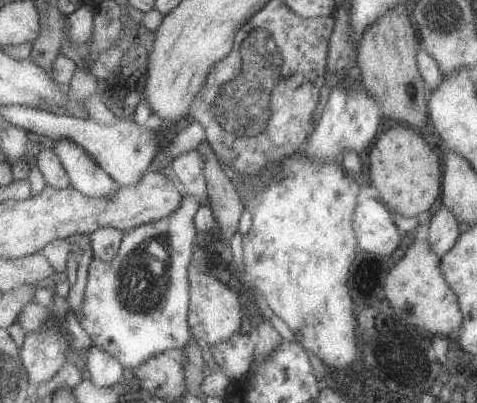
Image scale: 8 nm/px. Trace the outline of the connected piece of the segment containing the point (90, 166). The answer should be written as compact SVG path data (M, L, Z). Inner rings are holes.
M55 139L51 149L67 173L70 186L88 197L110 197L118 184L72 140Z

